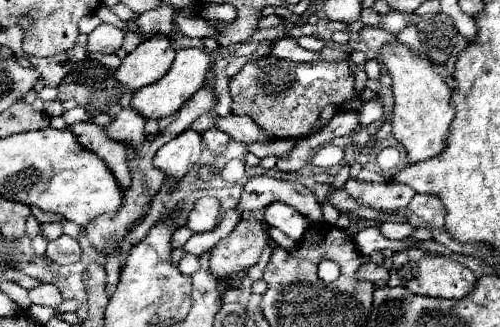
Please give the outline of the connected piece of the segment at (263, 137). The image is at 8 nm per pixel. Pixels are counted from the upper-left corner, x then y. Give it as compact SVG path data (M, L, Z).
M226 115L216 117L216 127L228 133L232 139L242 143L254 143L254 141L272 141L264 131L258 129L258 125L244 115Z

